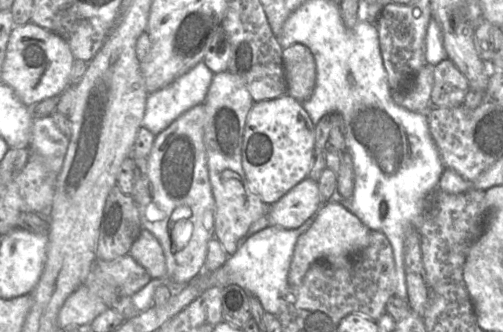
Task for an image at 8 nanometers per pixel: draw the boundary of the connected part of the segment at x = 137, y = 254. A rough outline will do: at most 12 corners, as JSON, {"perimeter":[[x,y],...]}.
{"perimeter":[[142,228],[129,254],[152,279],[167,277],[157,238]]}

